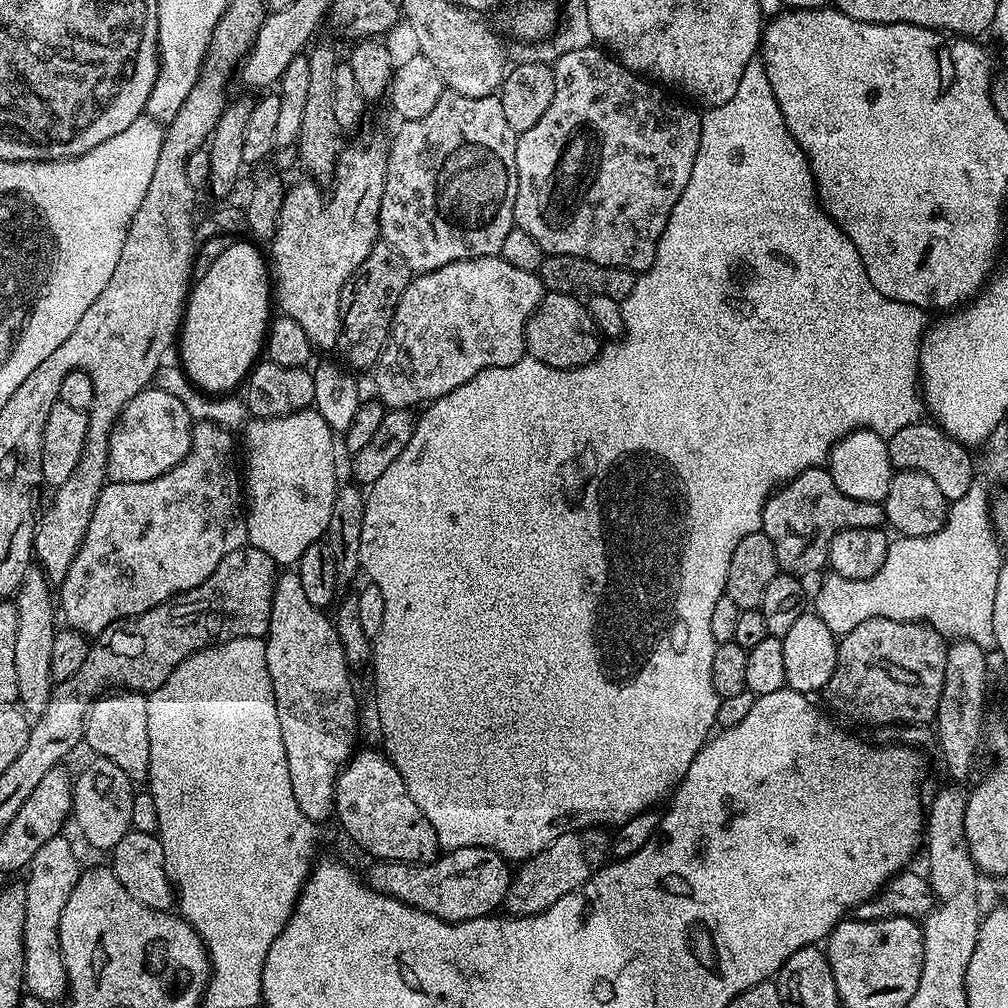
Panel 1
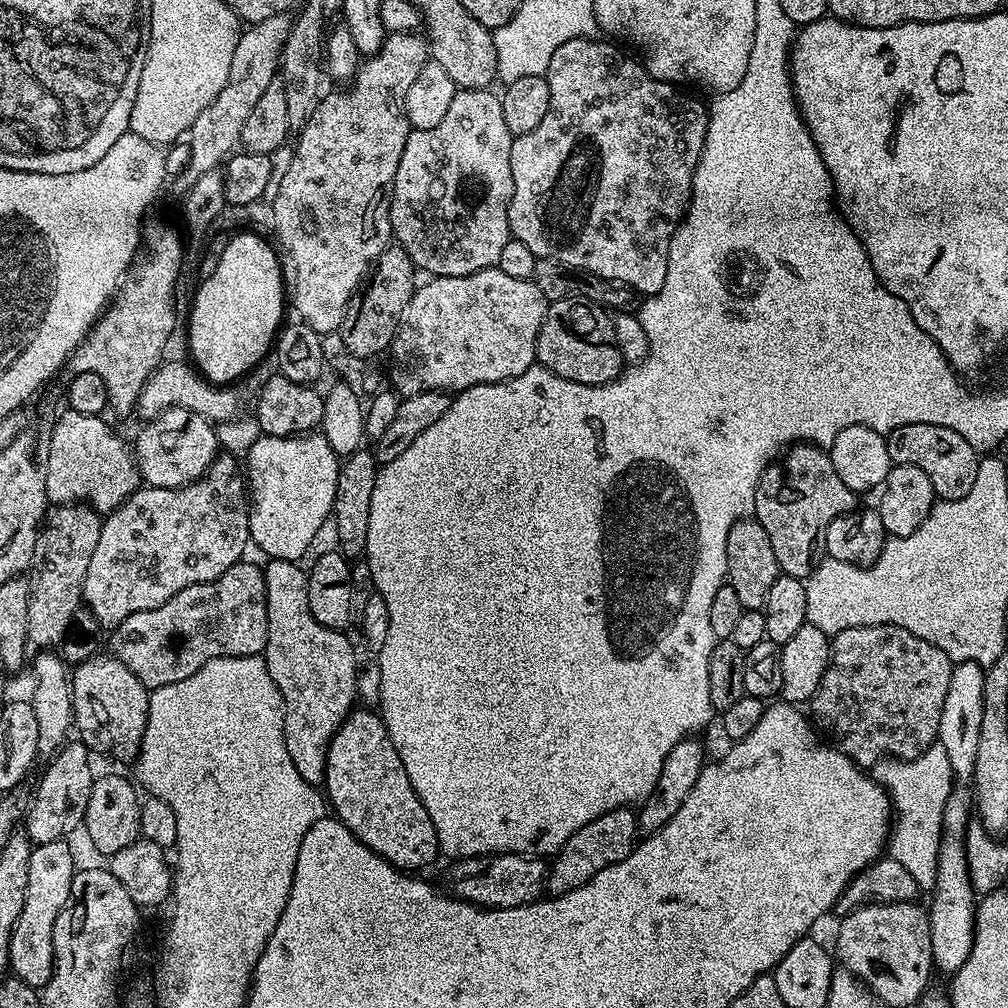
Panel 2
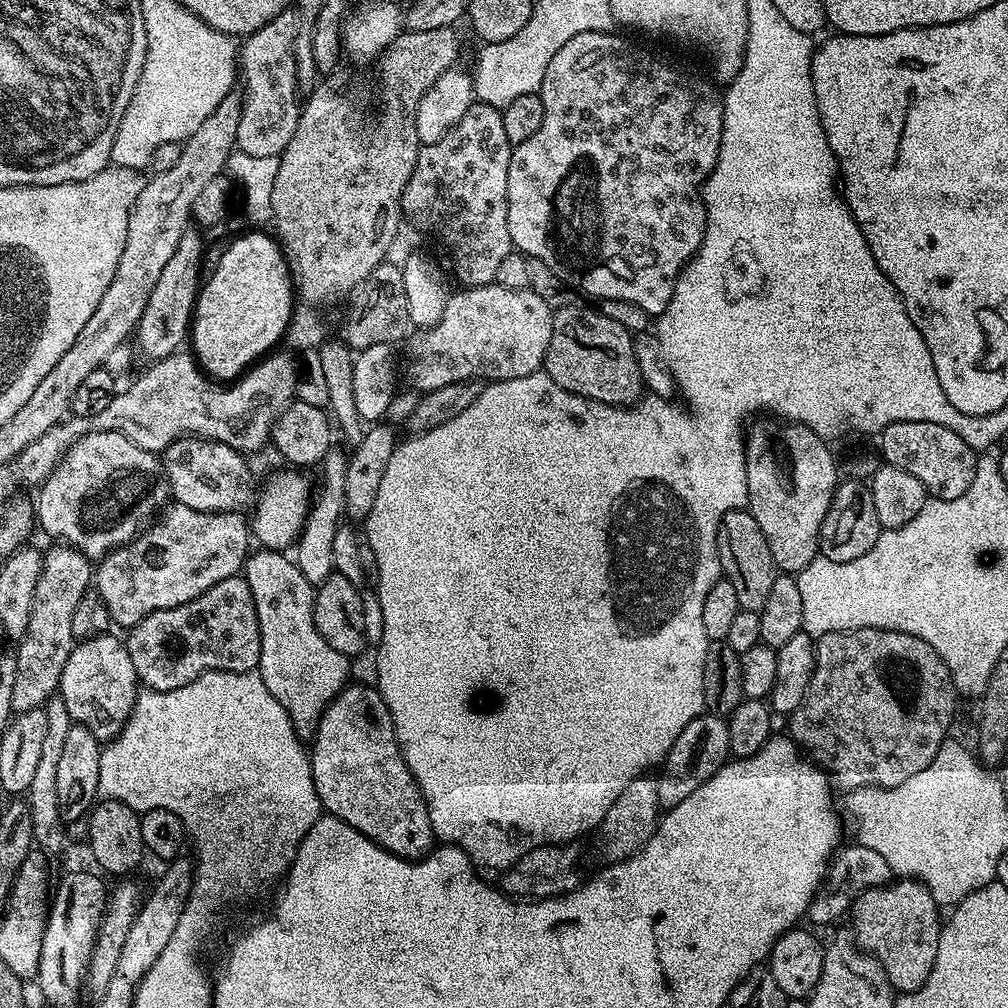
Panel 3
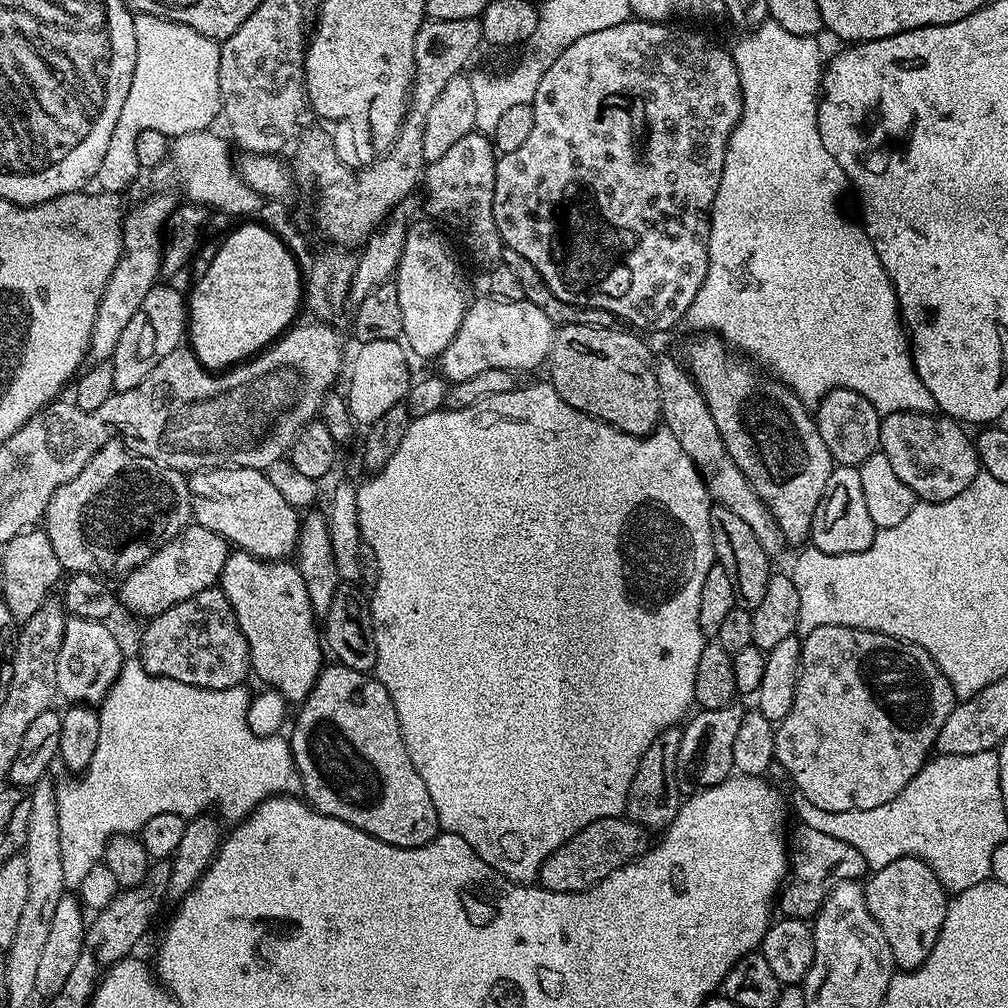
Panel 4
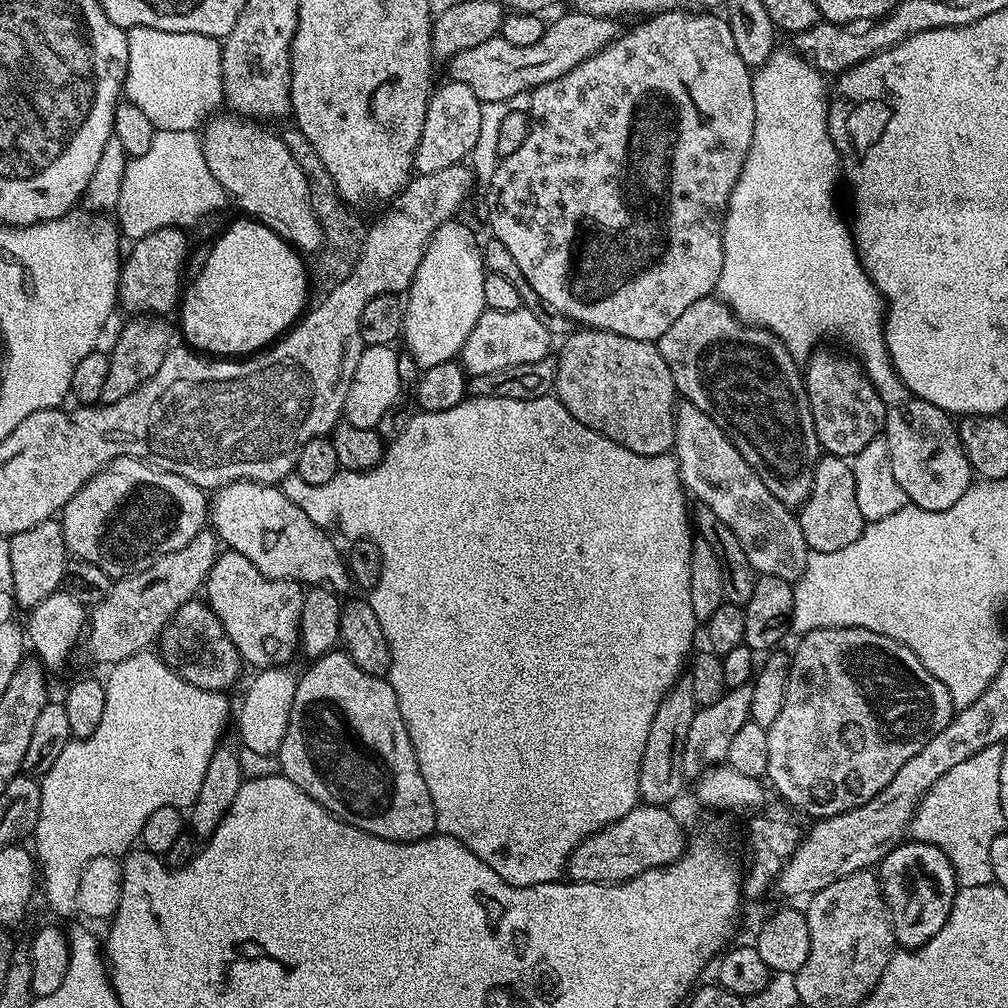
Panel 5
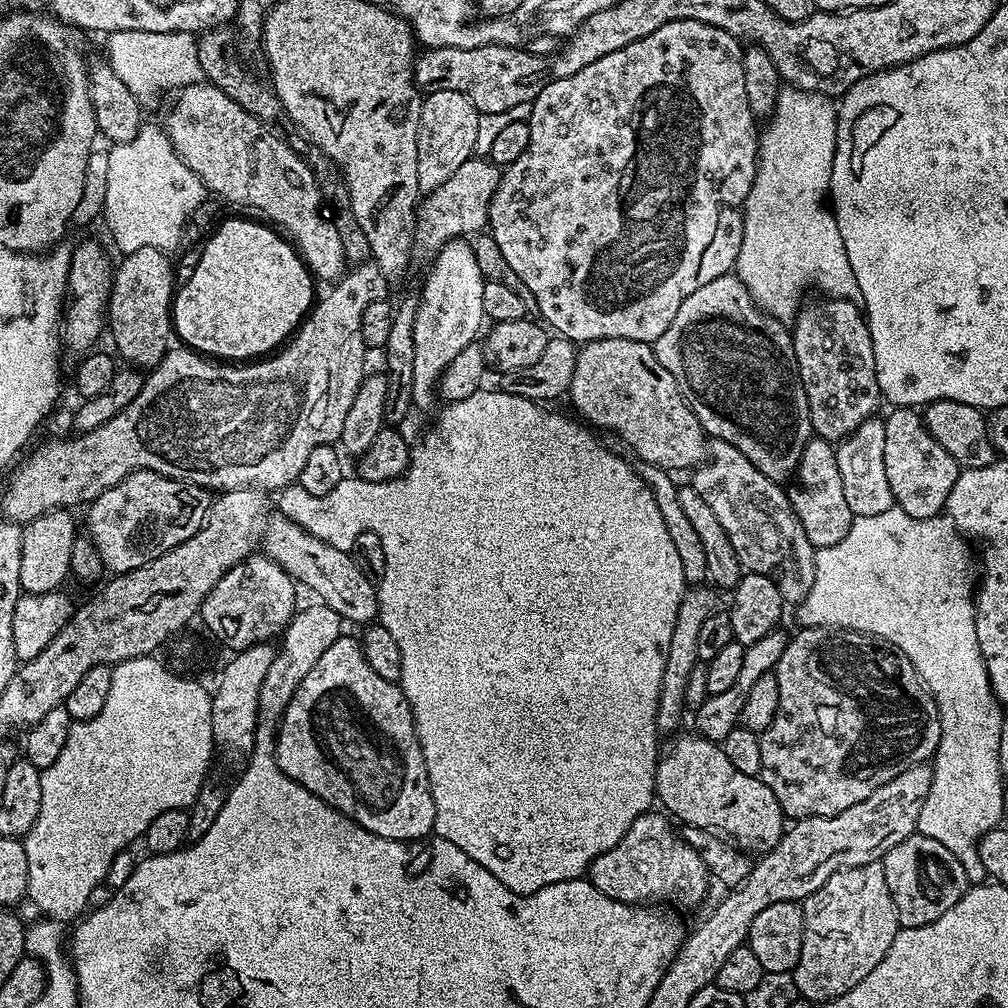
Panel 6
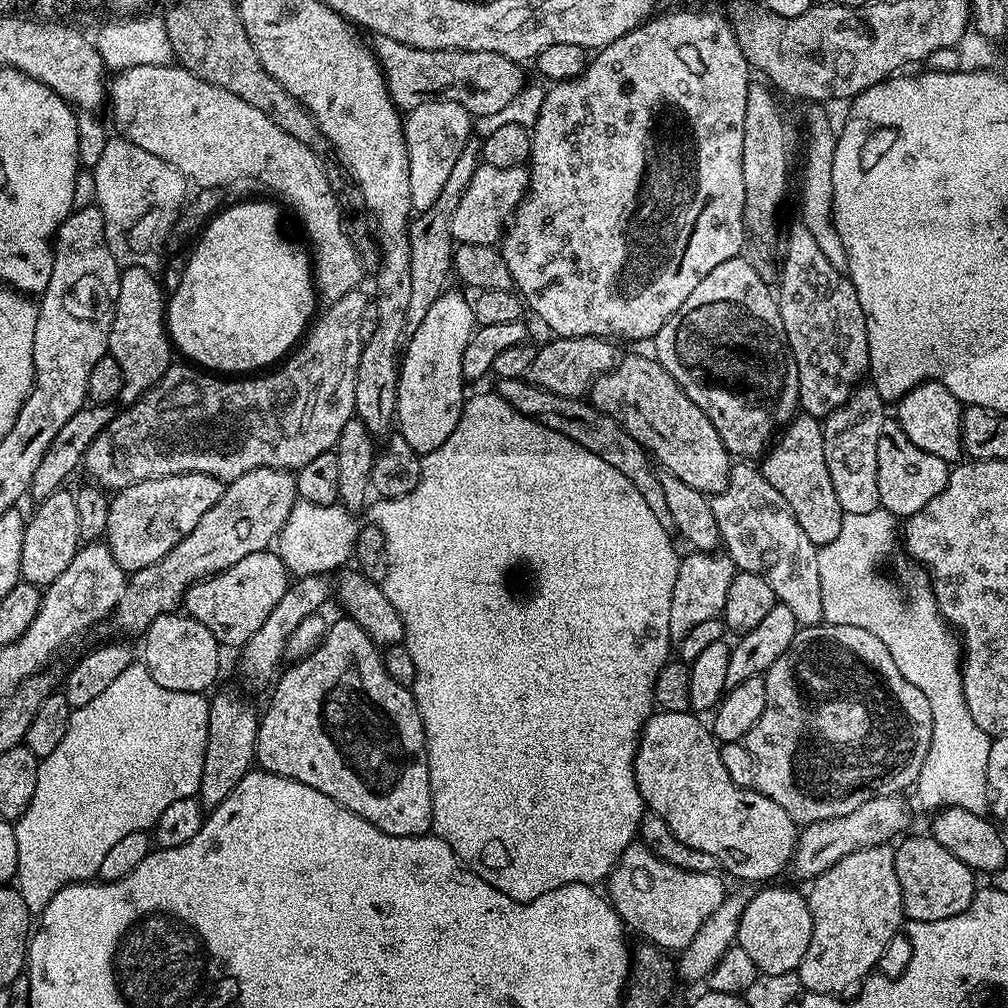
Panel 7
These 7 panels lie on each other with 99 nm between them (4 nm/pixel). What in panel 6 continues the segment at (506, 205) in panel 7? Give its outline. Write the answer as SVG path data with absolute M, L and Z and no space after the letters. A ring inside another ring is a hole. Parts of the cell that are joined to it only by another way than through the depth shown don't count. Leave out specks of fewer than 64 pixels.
M473 158L462 162L462 166L458 166L458 170L454 170L454 174L450 178L446 178L446 182L442 182L442 186L438 186L433 192L427 193L419 201L416 210L415 247L419 251L421 248L424 252L435 254L452 240L472 238L483 233L488 227L488 211L490 210L490 202L494 198L494 190L498 190L500 173L501 169L487 158Z

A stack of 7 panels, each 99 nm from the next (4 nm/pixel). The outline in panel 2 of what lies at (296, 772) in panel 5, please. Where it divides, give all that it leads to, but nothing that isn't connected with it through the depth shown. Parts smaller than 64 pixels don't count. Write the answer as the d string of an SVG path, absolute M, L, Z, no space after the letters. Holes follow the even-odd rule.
M375 711L348 713L339 732L328 747L328 771L326 773L326 800L340 820L367 848L374 850L383 860L389 860L395 868L416 870L432 864L440 852L440 843L426 814L426 806L418 798L410 778L406 778L406 766L390 742L390 734L384 721Z

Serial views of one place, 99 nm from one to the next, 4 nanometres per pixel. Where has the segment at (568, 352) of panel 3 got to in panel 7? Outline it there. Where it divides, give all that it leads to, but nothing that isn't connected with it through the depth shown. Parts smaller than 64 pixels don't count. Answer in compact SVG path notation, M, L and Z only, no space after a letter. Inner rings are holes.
M621 355L610 371L604 372L592 383L590 402L598 410L610 414L614 422L621 424L626 434L630 434L634 442L644 447L645 452L663 471L682 478L686 486L694 486L694 490L699 492L705 494L723 492L733 461L730 459L722 438L718 438L718 430L714 430L714 422L710 422L710 418L706 418L706 414L702 414L702 410L698 410L698 406L694 406L690 398L686 398L678 382L674 382L674 378L670 378L670 374L666 374L664 367L651 355Z

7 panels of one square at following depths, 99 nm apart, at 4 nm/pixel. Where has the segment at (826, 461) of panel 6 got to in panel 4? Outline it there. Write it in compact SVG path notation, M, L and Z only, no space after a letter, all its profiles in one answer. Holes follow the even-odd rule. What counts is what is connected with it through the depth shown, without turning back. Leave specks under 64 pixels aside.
M833 467L830 482L826 482L826 490L822 494L822 502L818 502L818 510L814 514L811 547L831 556L858 554L870 547L877 531L866 507L866 497L862 495L859 467Z

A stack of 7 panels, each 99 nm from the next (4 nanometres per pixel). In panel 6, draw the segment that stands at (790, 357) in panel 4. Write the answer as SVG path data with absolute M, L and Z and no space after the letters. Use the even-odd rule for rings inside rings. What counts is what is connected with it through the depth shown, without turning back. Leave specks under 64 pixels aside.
M791 86L781 87L780 93L776 98L776 109L772 111L770 119L767 121L768 129L763 129L759 135L759 161L756 165L756 176L753 178L752 189L744 202L744 233L742 234L741 248L738 250L737 260L735 262L735 275L750 290L754 302L764 312L768 312L774 318L785 322L795 321L797 312L802 307L800 292L804 292L813 284L816 288L821 288L821 293L837 300L855 300L857 302L862 298L862 290L858 290L858 278L854 278L854 270L850 270L850 258L846 258L846 246L842 246L842 234L838 234L838 222L835 216L824 216L829 205L826 203L826 197L830 189L824 184L824 160L831 164L834 162L834 150L836 149L836 109L837 105L829 97L818 94L817 92L804 92L801 88Z

